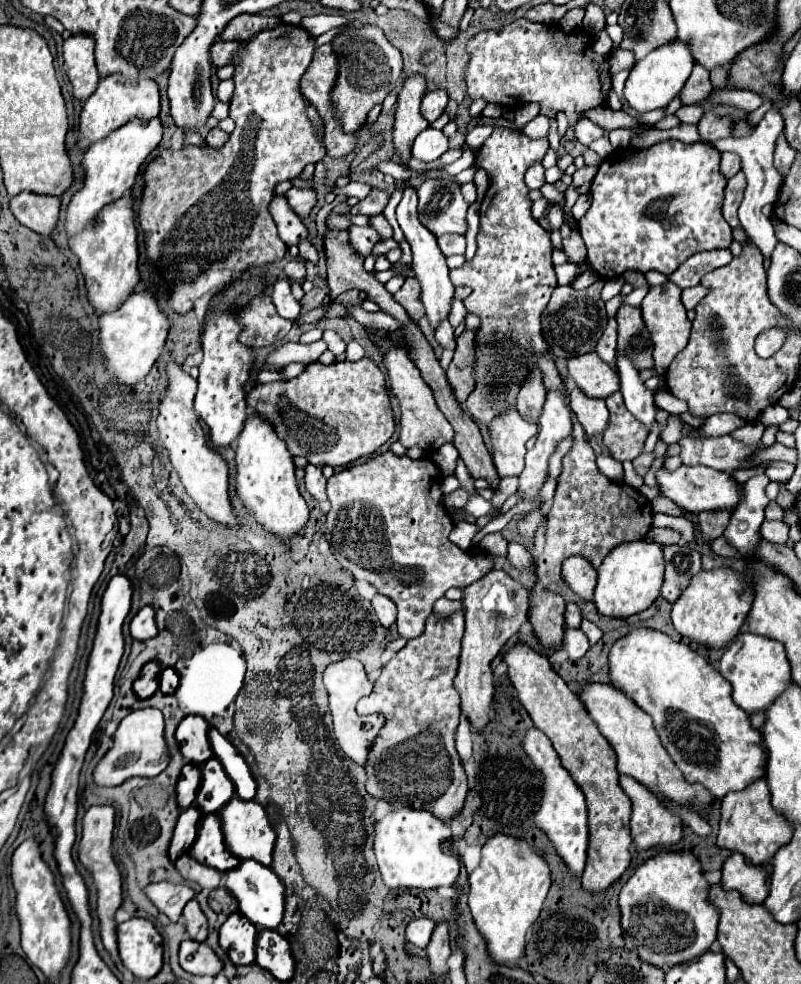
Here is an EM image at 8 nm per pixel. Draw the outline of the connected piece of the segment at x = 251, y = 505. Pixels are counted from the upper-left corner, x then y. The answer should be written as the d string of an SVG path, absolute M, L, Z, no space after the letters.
M249 414L245 428L237 438L235 462L237 462L235 476L237 498L247 510L251 510L255 522L263 530L275 534L281 540L295 538L309 520L309 508L303 496L299 494L293 456L289 454L285 442L281 442L277 434L273 434L273 428L267 422Z

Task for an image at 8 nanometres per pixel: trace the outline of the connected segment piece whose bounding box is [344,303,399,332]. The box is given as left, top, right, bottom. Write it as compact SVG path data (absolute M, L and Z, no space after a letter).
M350 303L344 305L344 307L365 328L381 328L381 330L387 330L387 332L395 332L399 328L399 322L395 318L391 318L389 314L383 314L383 312L365 312L358 305Z

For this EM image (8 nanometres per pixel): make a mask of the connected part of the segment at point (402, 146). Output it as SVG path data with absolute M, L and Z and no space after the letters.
M413 74L405 78L397 94L395 126L391 136L393 136L395 154L399 156L403 168L409 168L407 162L411 160L411 148L417 134L429 126L429 122L421 114L421 100L425 92L427 92L427 78L423 74Z

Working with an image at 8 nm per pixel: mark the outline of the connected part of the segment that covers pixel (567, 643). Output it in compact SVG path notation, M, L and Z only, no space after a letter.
M565 630L565 636L563 636L563 644L561 644L561 650L567 652L569 660L579 660L587 650L587 636L581 632L581 630Z

